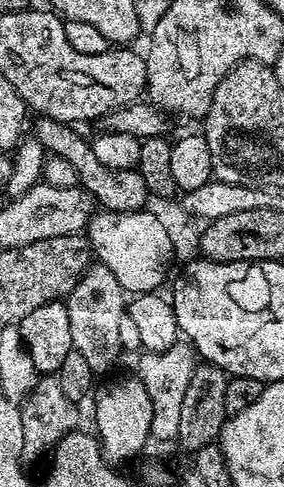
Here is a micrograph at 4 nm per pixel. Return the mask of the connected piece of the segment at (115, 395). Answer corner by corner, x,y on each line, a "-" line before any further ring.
137,376
114,378
102,387
97,387
94,398
94,426
102,457
107,463
119,464
134,458
142,450
146,441
151,441
153,404
148,391

